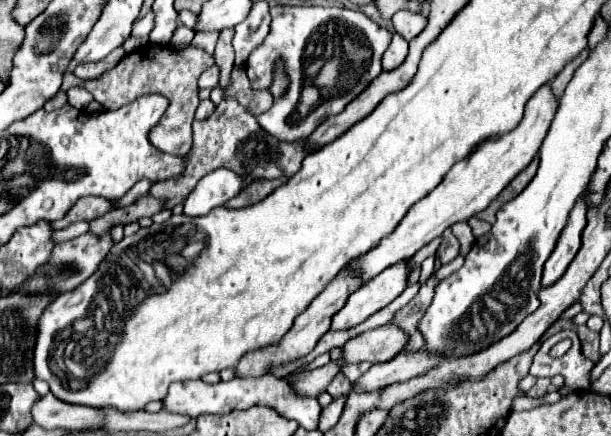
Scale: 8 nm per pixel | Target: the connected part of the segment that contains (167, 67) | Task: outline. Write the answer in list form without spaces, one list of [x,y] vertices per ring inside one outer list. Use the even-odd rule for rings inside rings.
[[[146,43],[138,47],[134,53],[124,55],[124,59],[116,67],[102,73],[98,79],[82,81],[74,73],[64,75],[60,91],[68,91],[70,87],[84,87],[94,95],[94,101],[98,101],[106,111],[120,109],[122,105],[132,103],[142,95],[150,95],[150,93],[164,95],[170,105],[164,113],[164,119],[160,119],[160,123],[156,123],[156,127],[150,131],[148,139],[156,149],[176,157],[184,157],[192,147],[192,121],[194,121],[194,111],[200,103],[196,81],[200,73],[212,65],[214,65],[214,57],[200,47],[188,45],[184,49],[174,49],[172,45]]]

